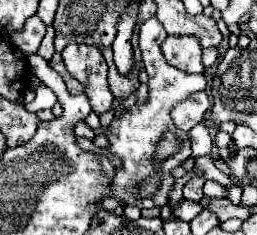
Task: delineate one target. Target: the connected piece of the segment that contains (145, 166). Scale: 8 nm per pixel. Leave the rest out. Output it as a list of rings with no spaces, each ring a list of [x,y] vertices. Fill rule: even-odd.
[[[150,17],[142,27],[140,27],[140,49],[142,49],[142,61],[144,61],[144,67],[146,67],[146,73],[148,73],[148,87],[150,87],[150,97],[144,105],[134,105],[128,109],[128,113],[120,119],[114,119],[112,125],[108,127],[108,131],[104,133],[108,139],[110,139],[110,147],[108,151],[112,151],[114,155],[118,155],[124,163],[122,169],[116,171],[116,177],[114,177],[114,185],[112,185],[112,195],[118,197],[118,199],[124,199],[128,205],[138,205],[140,209],[142,207],[164,207],[168,203],[168,193],[174,185],[174,179],[172,179],[172,169],[178,167],[182,161],[186,161],[190,157],[190,139],[188,139],[188,133],[180,131],[174,127],[172,119],[170,119],[170,109],[184,101],[188,95],[192,93],[198,93],[198,91],[204,91],[206,89],[206,77],[204,75],[188,75],[172,65],[168,65],[168,61],[164,59],[162,51],[160,51],[160,45],[162,41],[168,37],[168,33],[164,31],[162,23],[156,19],[156,17]],[[166,131],[172,131],[176,133],[178,141],[180,141],[180,151],[176,151],[174,155],[170,155],[170,177],[160,177],[160,187],[154,195],[148,195],[148,197],[142,197],[140,195],[140,185],[144,181],[148,181],[152,175],[160,173],[162,171],[162,165],[154,161],[154,151],[162,139],[162,135]]]

